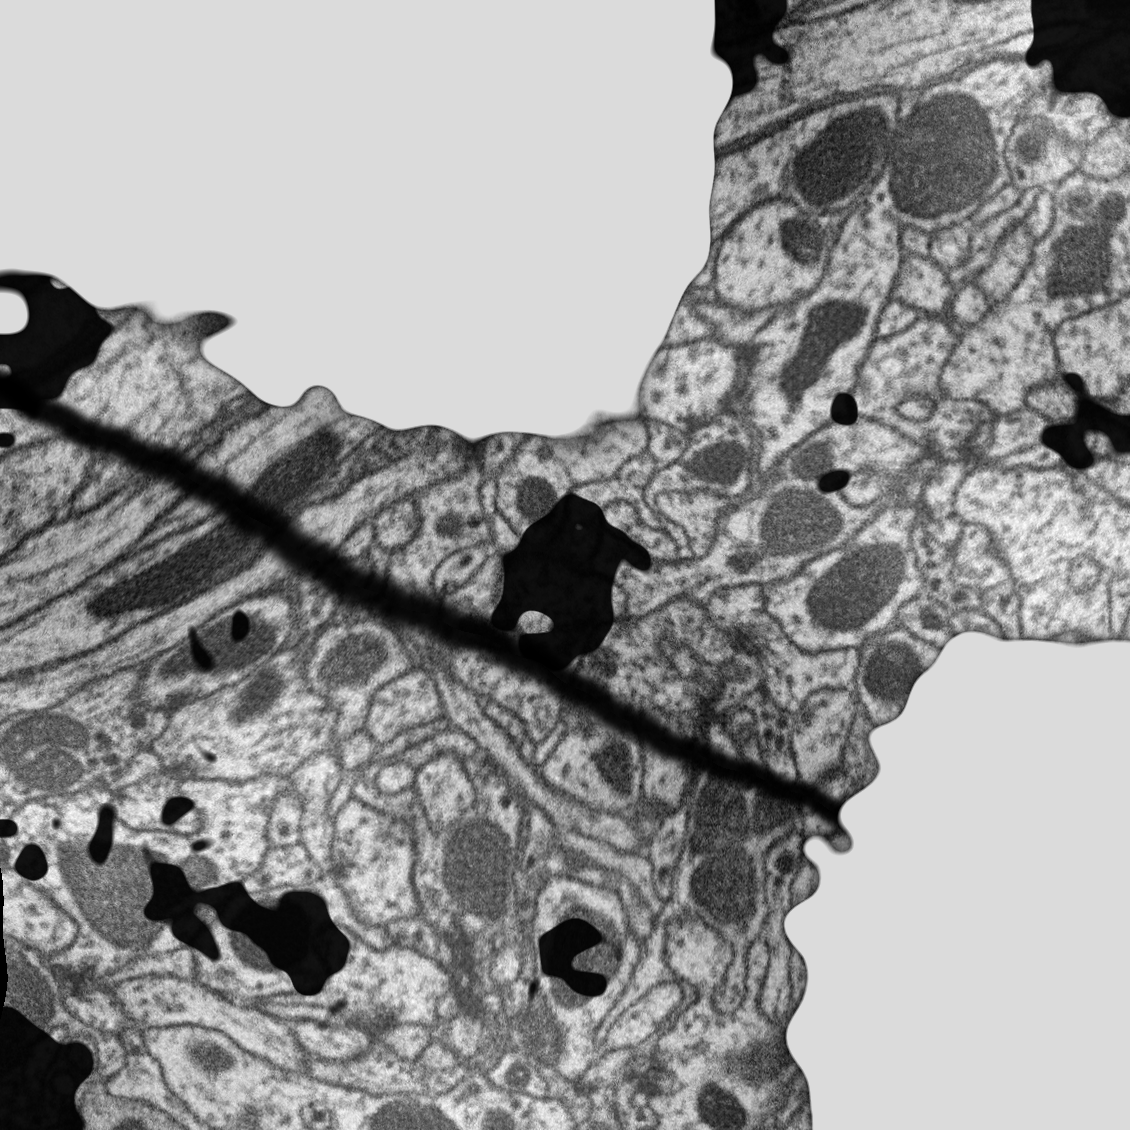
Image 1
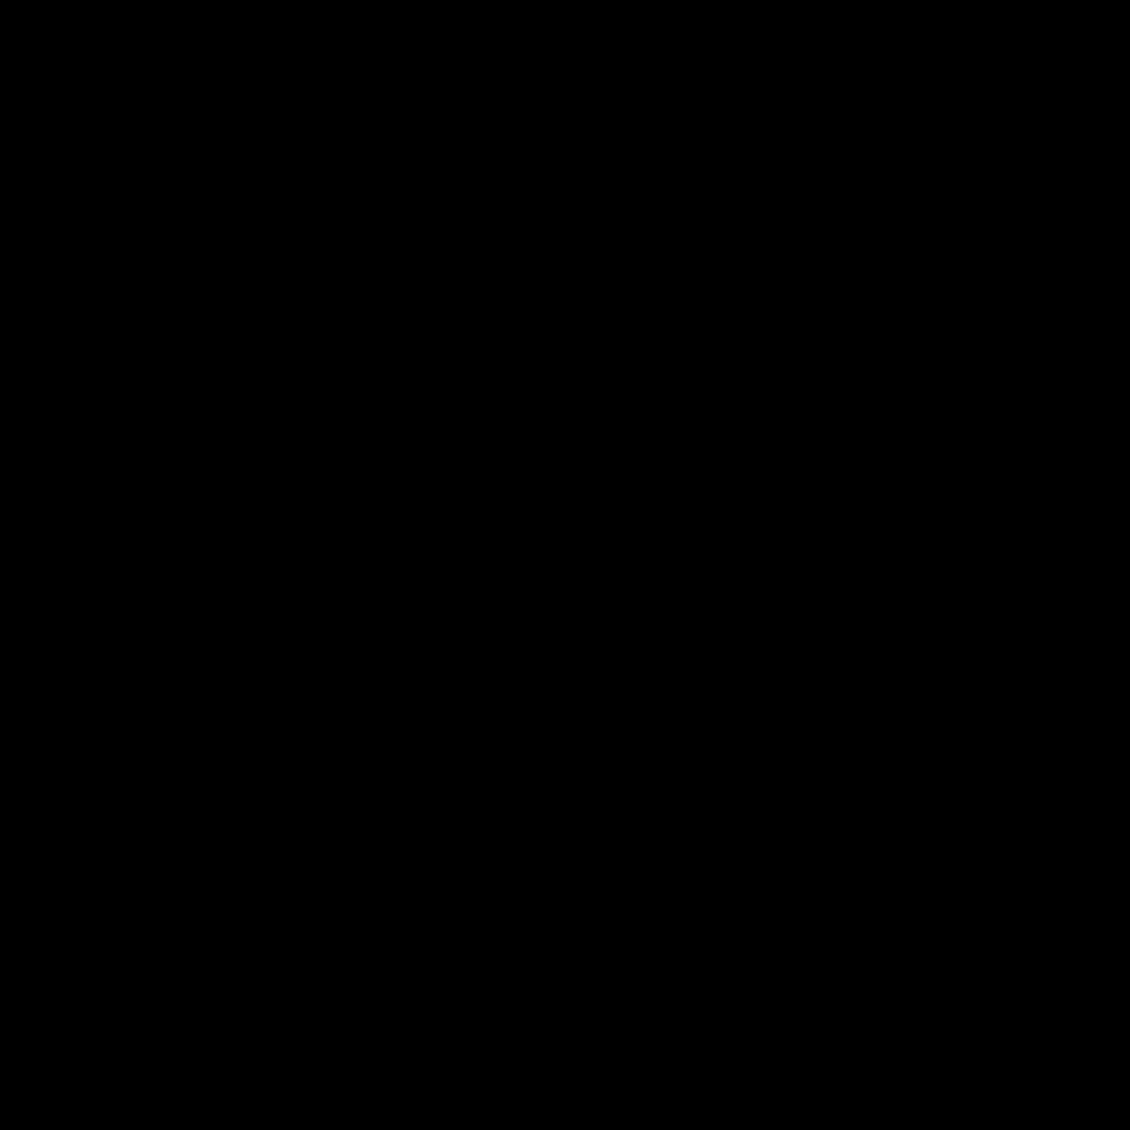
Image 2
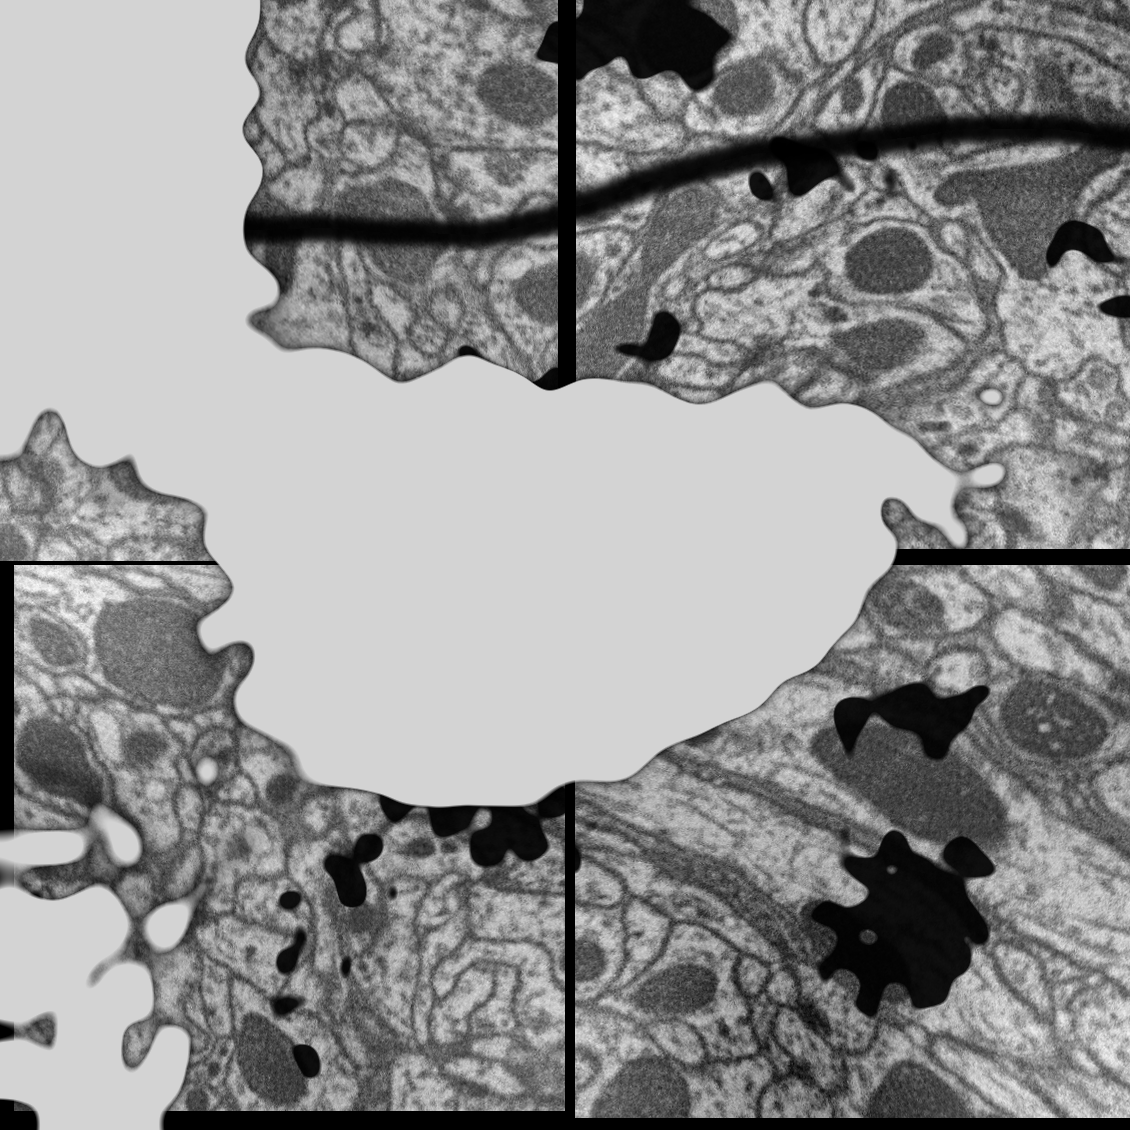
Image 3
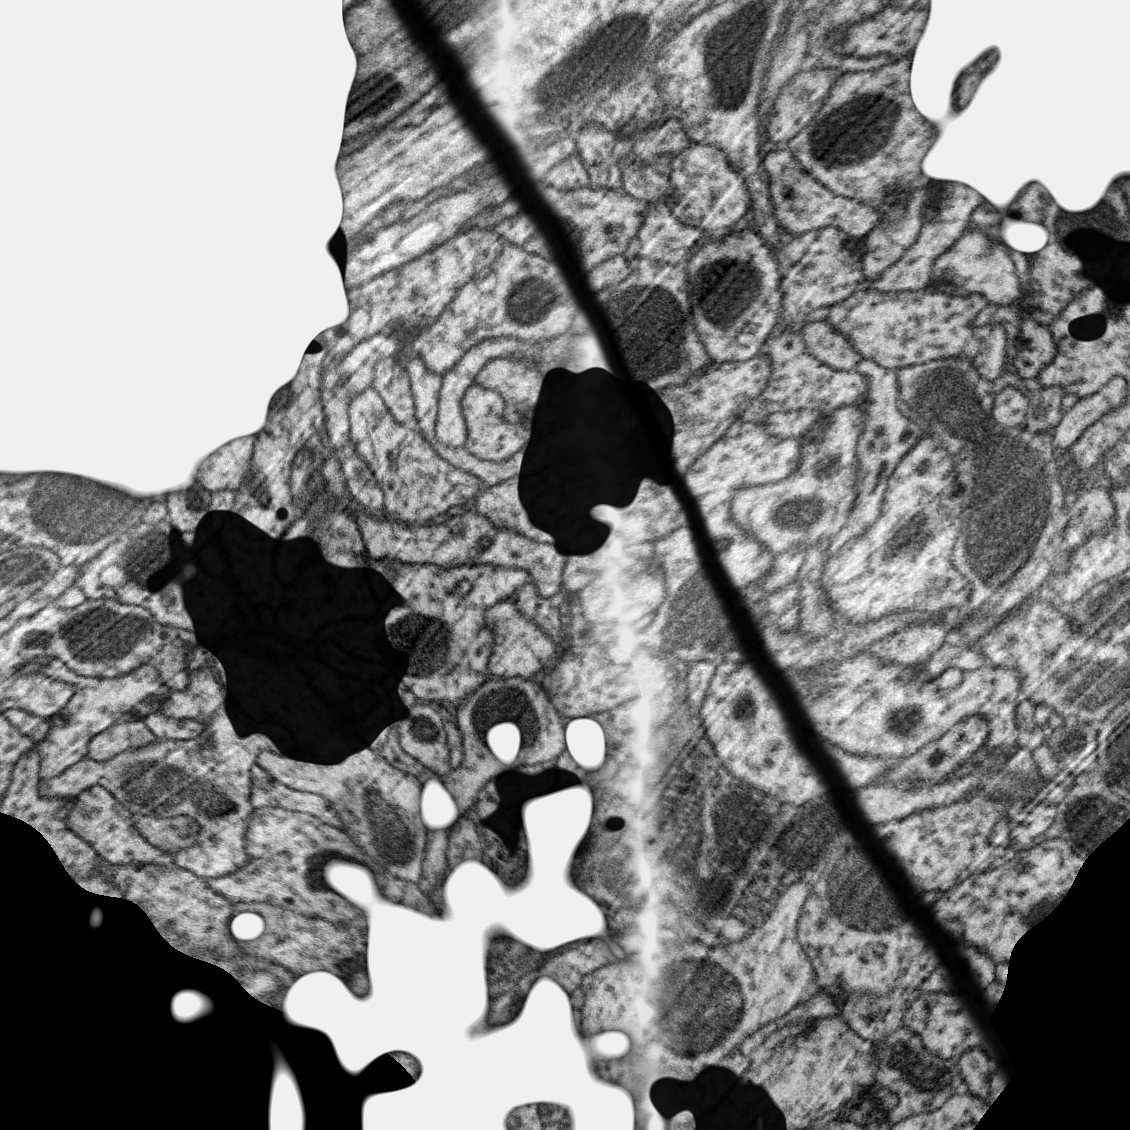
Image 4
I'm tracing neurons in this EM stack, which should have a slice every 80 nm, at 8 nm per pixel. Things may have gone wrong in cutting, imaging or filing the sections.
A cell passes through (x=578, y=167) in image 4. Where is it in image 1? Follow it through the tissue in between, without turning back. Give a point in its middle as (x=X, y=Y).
(x=395, y=525)

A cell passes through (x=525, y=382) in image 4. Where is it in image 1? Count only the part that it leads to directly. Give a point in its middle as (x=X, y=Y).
(x=761, y=541)

